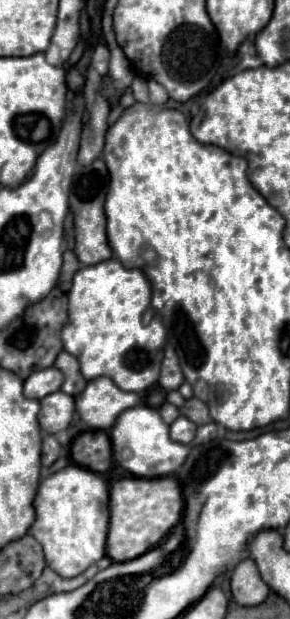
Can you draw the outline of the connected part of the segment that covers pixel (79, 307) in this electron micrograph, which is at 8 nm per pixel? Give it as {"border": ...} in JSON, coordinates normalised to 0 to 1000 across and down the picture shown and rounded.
{"border":[[[403,417],[341,423],[328,430],[286,430],[266,436],[252,449],[252,462],[238,468],[238,520],[210,530],[217,565],[252,572],[279,588],[279,604],[300,614],[328,614],[341,607],[390,611],[403,624],[431,633],[507,633],[548,614],[548,595],[562,582],[569,559],[569,527],[534,507],[521,520],[493,520],[493,507],[521,498],[521,465],[507,449],[472,433],[431,433]]]}

